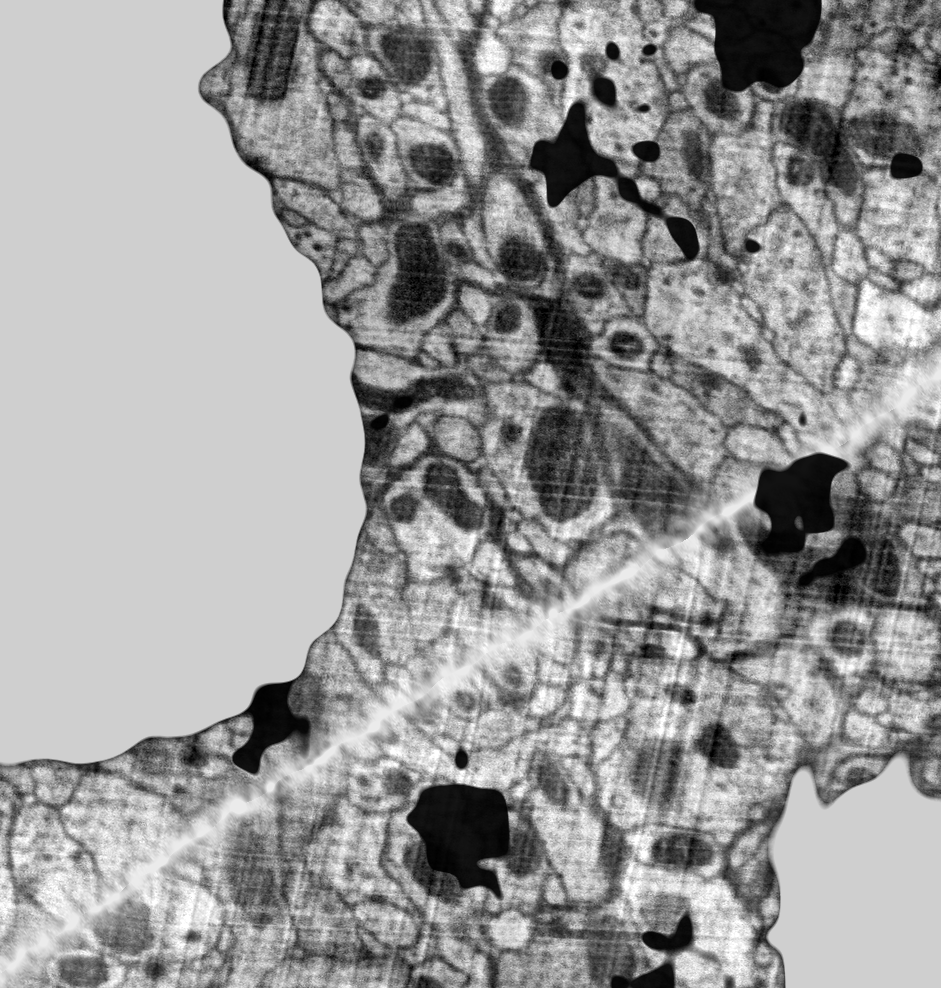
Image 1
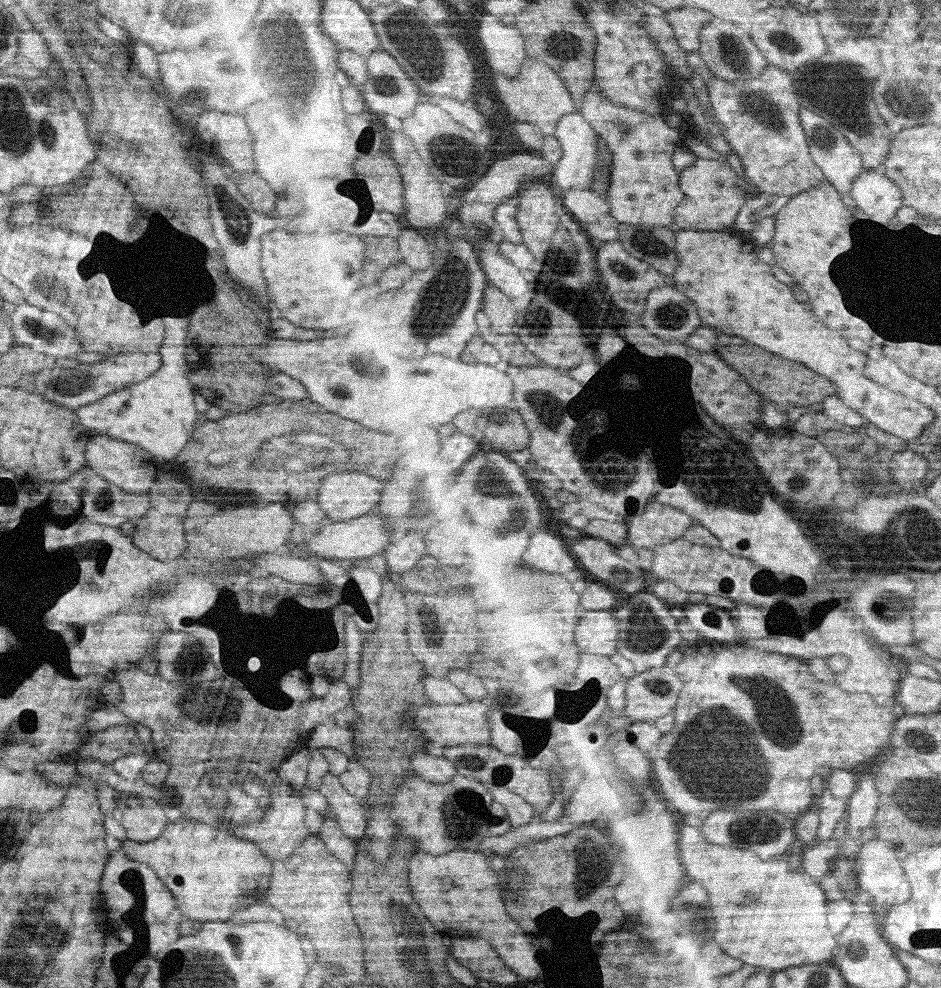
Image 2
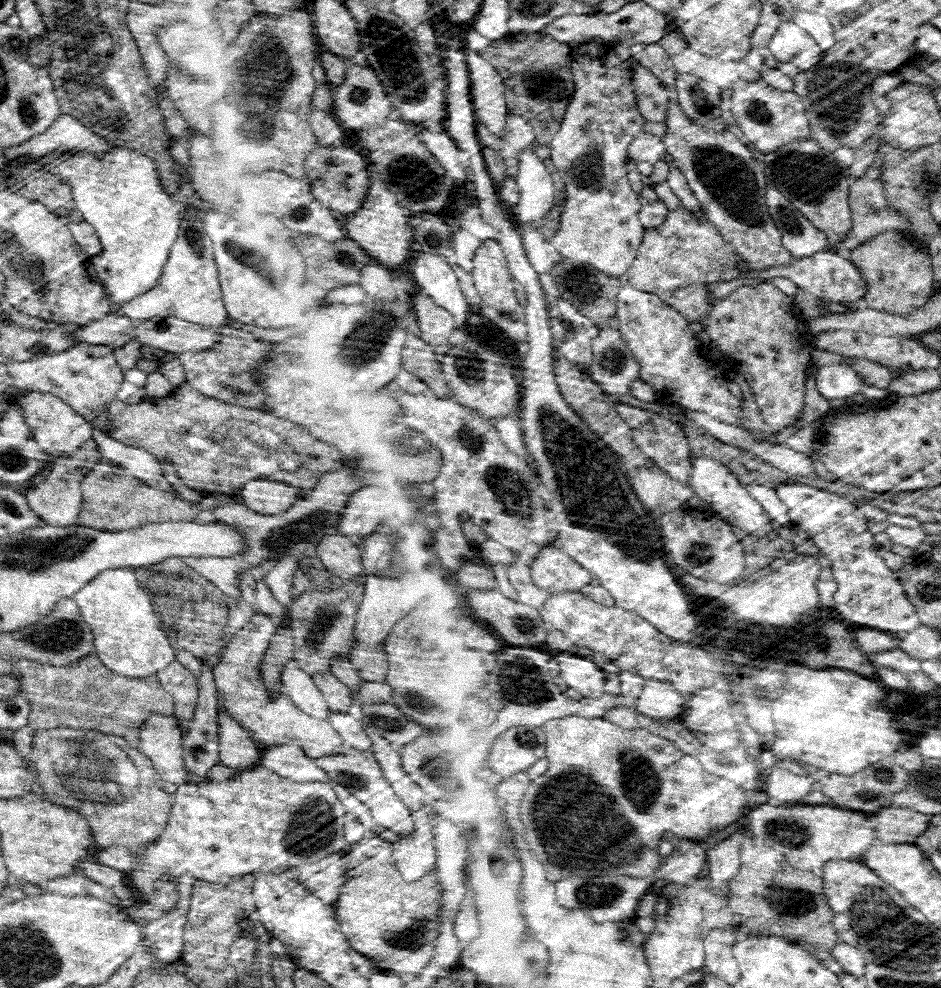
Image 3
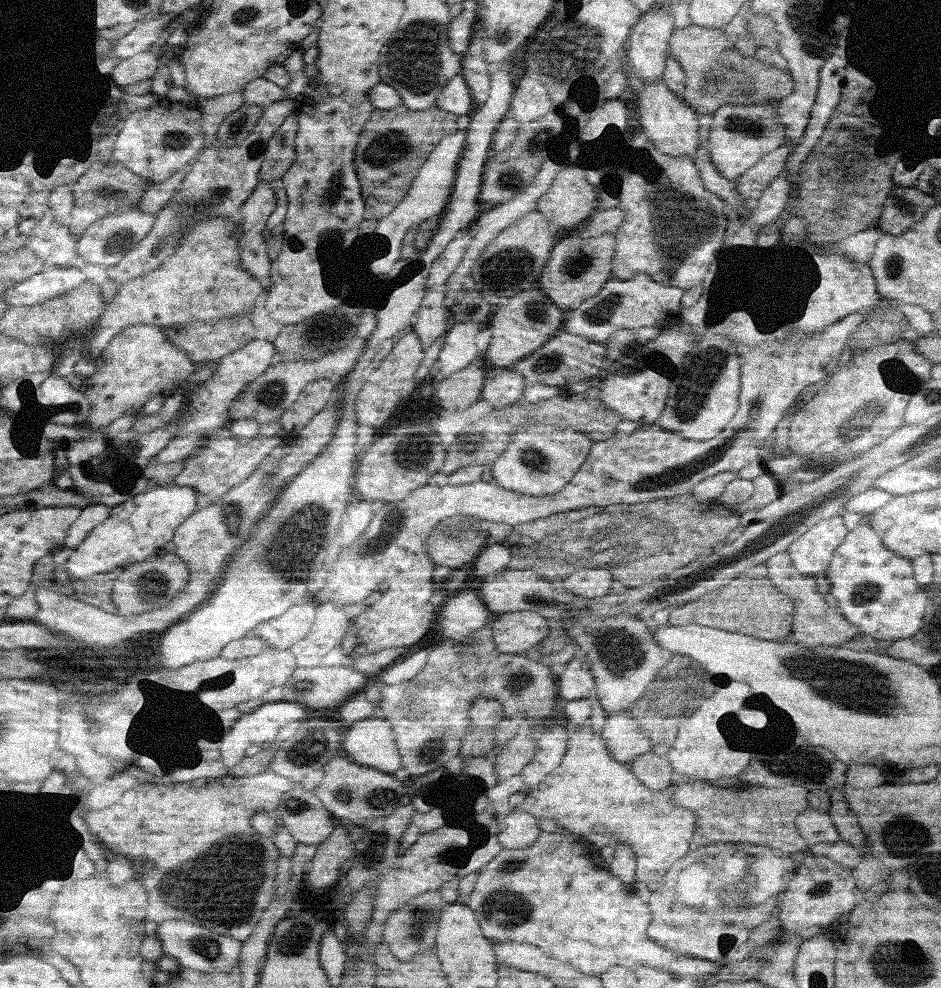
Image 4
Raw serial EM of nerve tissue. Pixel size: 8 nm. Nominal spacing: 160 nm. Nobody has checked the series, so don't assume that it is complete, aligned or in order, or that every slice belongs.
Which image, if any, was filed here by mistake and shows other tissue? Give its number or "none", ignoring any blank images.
none

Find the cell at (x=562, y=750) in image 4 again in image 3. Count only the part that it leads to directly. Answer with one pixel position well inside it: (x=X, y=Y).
(x=299, y=685)

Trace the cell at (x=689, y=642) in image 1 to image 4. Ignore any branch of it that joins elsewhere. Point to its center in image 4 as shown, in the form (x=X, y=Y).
(x=261, y=725)

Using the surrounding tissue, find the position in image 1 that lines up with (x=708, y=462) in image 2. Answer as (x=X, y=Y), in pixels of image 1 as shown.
(x=659, y=490)

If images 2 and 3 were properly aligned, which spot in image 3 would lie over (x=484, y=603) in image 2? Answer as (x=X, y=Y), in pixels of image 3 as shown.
(x=368, y=623)

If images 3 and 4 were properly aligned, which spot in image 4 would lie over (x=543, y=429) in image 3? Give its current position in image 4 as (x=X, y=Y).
(x=328, y=491)

